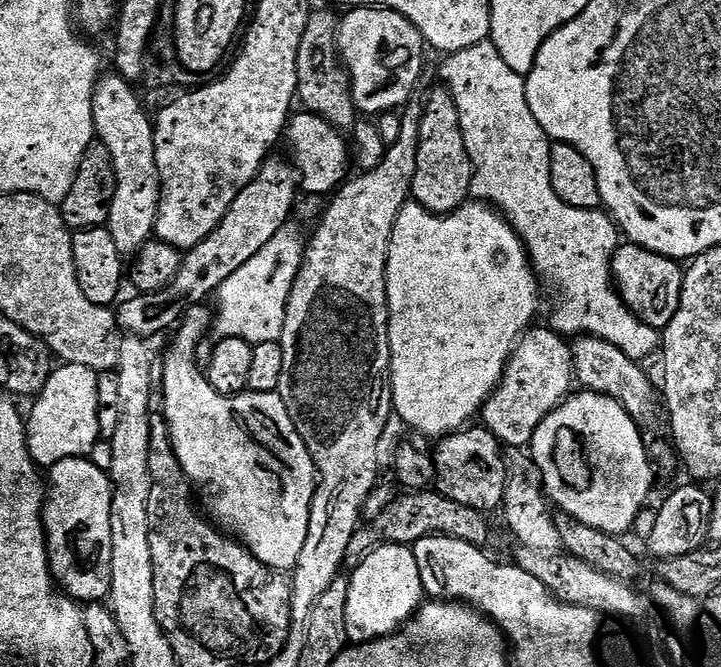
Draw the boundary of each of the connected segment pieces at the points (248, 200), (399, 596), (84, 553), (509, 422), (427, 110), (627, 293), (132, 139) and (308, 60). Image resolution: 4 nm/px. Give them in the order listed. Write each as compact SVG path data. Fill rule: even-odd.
M270 158L265 161L254 179L244 187L242 194L234 198L230 210L226 210L226 218L222 218L220 225L202 242L198 242L198 246L189 248L183 253L178 274L165 288L157 292L132 294L128 301L125 299L119 305L116 322L121 333L153 338L152 336L166 331L167 328L175 329L189 308L203 305L207 301L204 299L211 292L212 295L219 293L222 282L226 282L230 274L235 274L241 266L246 266L246 262L250 262L250 258L254 258L254 254L258 254L258 250L262 250L262 246L266 246L266 242L270 242L278 230L287 227L288 218L296 202L296 192L299 193L300 187L292 166L285 159L284 161L276 159Z
M382 544L379 545L367 553L368 556L360 565L357 566L353 572L350 572L348 576L348 597L346 598L346 634L348 635L349 641L353 645L358 644L369 644L371 640L380 640L384 636L392 636L394 633L399 632L417 612L420 611L422 605L426 600L426 593L424 591L424 583L422 582L422 574L418 570L418 558L416 557L415 551L407 544Z
M79 456L78 458L66 458L58 462L47 473L46 495L44 498L44 541L48 543L48 567L52 569L52 579L67 595L77 602L100 602L112 591L112 571L110 570L110 510L112 509L112 477L105 469L102 469L91 460Z
M533 326L521 336L520 343L512 352L512 357L504 365L504 376L500 379L499 386L492 392L491 398L484 403L483 427L492 432L497 440L503 442L508 448L527 449L538 426L542 426L544 419L568 399L573 391L572 384L574 385L574 361L571 343L560 333L552 331L551 327Z
M439 87L429 94L428 100L423 101L424 116L420 119L418 166L414 170L411 199L436 216L447 216L449 212L469 203L472 195L472 163L466 154L466 142L462 134L462 122L458 118L458 106L454 106L454 98L449 94L447 87Z
M631 242L621 243L612 259L612 283L616 285L616 293L639 320L657 330L662 330L670 318L678 314L684 274L685 269L677 261Z
M119 74L101 75L96 81L92 95L96 136L110 150L114 162L116 189L110 206L107 229L118 246L120 255L135 257L136 253L153 239L160 205L160 179L154 154L154 127L149 113L145 111L141 97L131 83Z
M313 11L306 22L306 30L302 33L302 42L298 42L298 86L296 94L303 111L320 116L327 124L341 130L352 130L357 122L356 103L352 100L352 86L348 82L348 73L338 63L336 51L336 29L338 27L337 13Z

